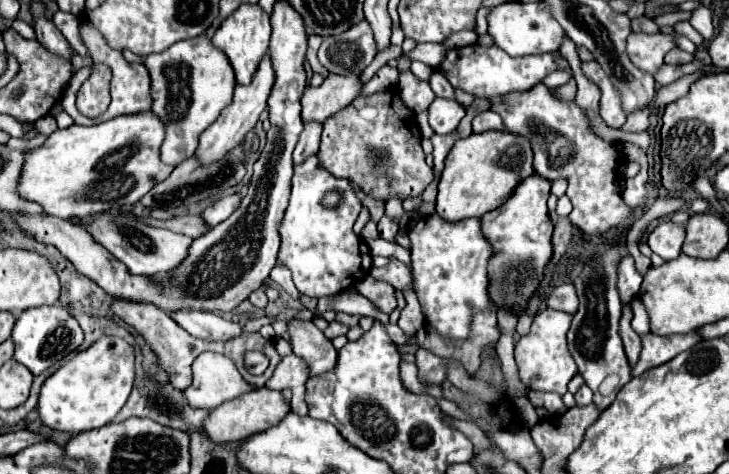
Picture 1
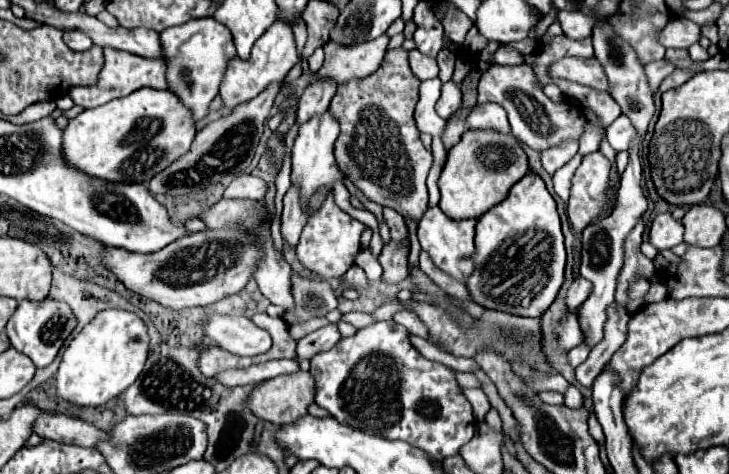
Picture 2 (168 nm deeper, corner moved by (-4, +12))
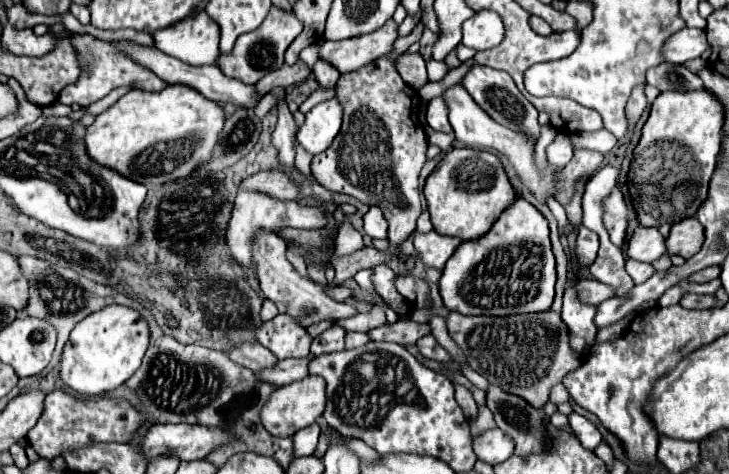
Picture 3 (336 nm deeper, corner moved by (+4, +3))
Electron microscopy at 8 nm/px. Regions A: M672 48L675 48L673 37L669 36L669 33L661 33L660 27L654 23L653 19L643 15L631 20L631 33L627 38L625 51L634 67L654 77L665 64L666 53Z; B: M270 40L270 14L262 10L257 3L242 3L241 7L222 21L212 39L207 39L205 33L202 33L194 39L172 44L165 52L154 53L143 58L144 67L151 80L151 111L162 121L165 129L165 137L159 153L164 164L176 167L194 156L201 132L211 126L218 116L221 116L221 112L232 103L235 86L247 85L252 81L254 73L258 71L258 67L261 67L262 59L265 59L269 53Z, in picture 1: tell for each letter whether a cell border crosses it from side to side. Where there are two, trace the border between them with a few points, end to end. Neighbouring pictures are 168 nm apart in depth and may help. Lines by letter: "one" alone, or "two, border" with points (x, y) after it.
A: two, border (659, 31), (651, 34), (642, 32), (631, 33)
B: two, border (211, 39), (211, 43), (229, 61), (234, 72), (234, 81), (237, 84)

